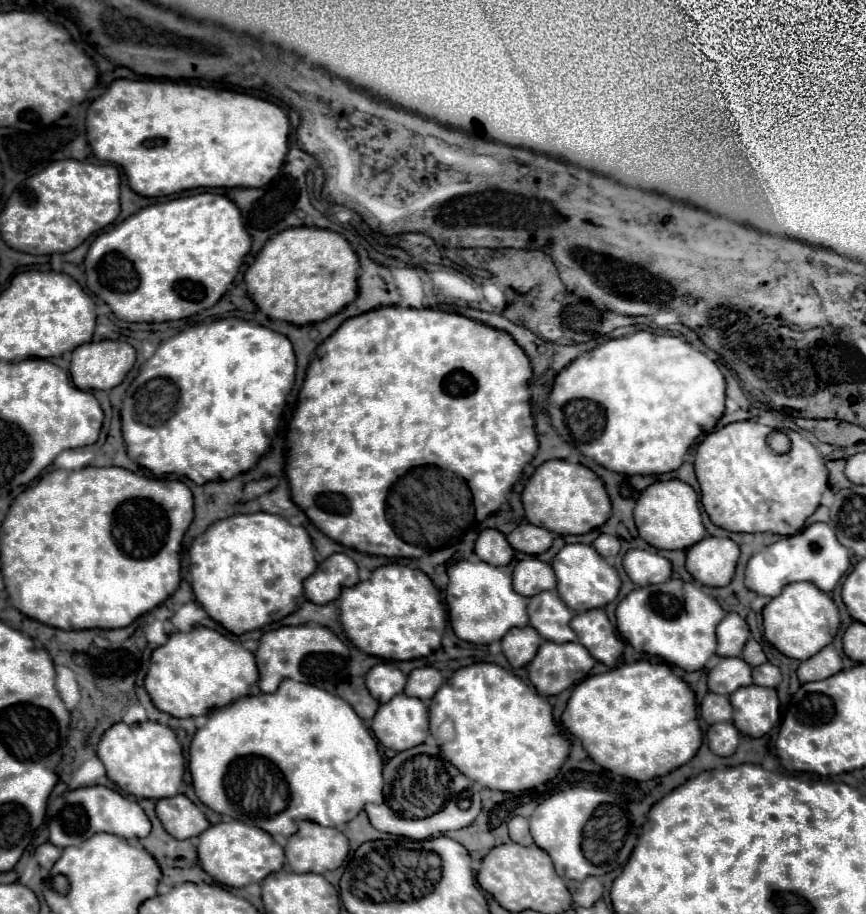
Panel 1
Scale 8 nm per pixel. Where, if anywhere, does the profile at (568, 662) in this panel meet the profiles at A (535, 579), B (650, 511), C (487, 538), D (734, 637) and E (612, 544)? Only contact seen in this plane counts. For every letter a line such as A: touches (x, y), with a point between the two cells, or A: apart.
A: apart
B: apart
C: apart
D: apart
E: apart

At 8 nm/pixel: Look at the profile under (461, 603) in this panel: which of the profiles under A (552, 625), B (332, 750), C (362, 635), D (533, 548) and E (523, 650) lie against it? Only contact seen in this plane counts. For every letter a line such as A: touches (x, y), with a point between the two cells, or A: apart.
A: touches (527, 611)
B: apart
C: touches (446, 607)
D: apart
E: touches (513, 627)

